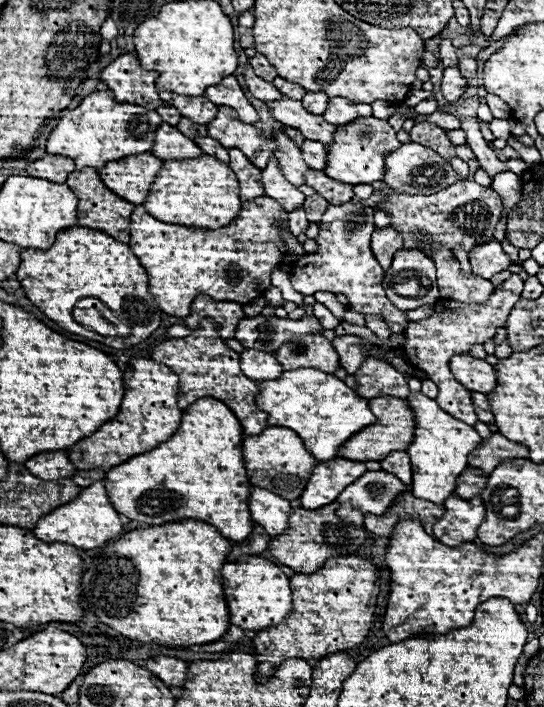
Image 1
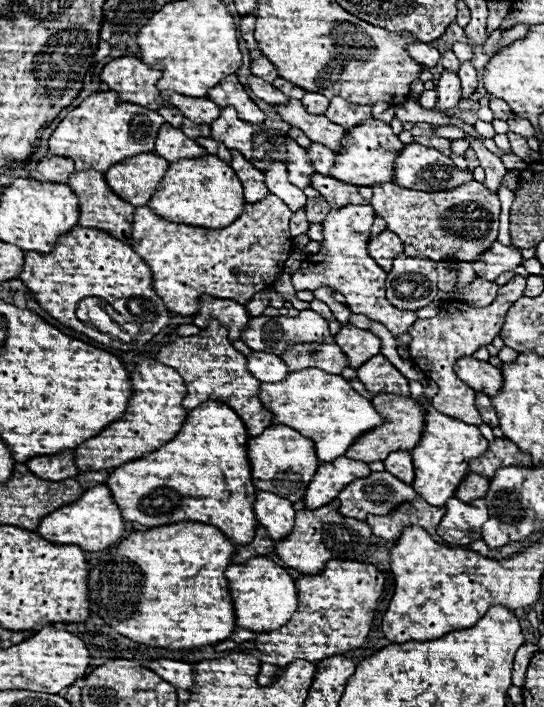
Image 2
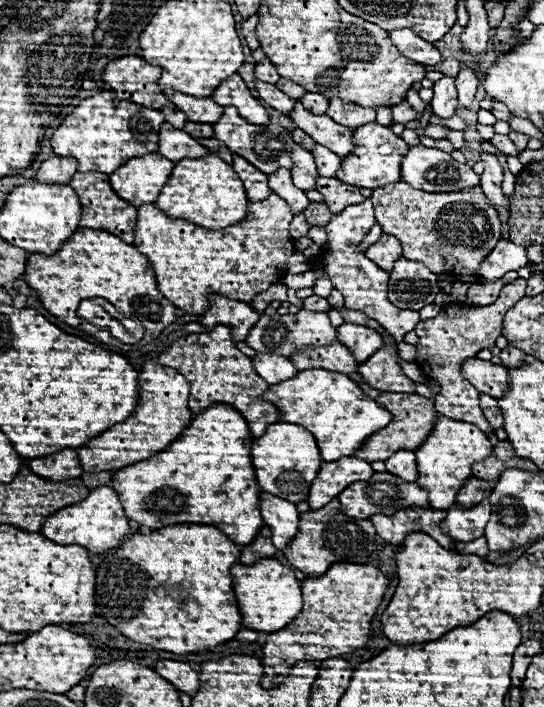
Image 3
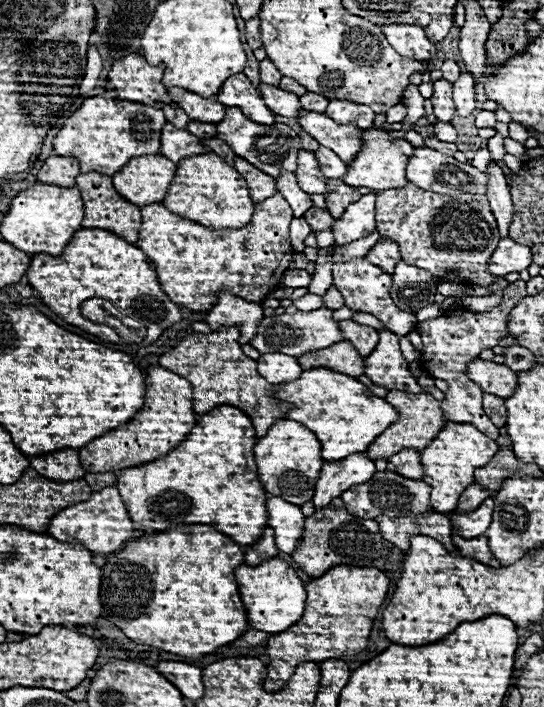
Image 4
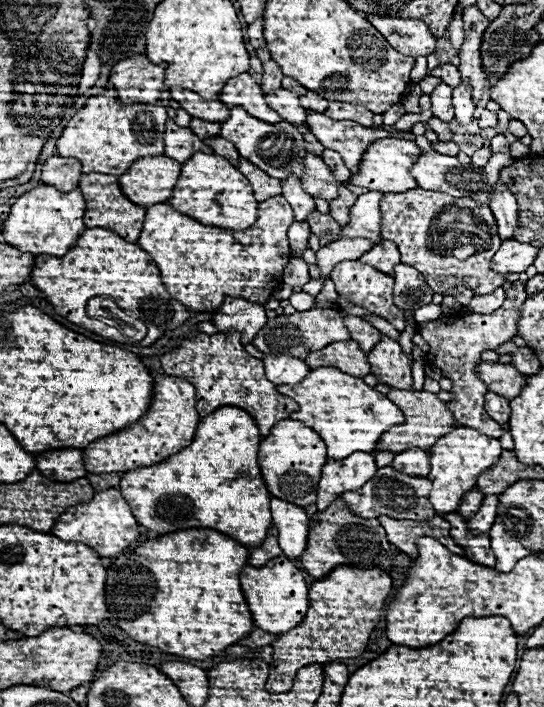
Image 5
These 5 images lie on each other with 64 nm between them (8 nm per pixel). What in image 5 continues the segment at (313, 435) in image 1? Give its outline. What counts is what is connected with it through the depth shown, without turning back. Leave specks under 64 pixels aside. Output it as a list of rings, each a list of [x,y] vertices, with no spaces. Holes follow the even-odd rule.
[[[330,366],[314,368],[300,384],[280,386],[280,394],[300,404],[300,410],[292,414],[292,420],[300,420],[314,428],[326,442],[328,458],[332,460],[342,460],[354,452],[372,452],[384,432],[404,424],[404,414],[386,398],[386,394],[380,394],[362,378]]]

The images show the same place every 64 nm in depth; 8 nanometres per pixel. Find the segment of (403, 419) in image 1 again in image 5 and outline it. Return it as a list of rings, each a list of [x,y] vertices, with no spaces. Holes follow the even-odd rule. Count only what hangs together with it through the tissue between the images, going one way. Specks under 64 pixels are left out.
[[[392,388],[386,396],[392,402],[396,402],[396,406],[400,406],[400,410],[406,416],[406,422],[404,422],[404,426],[394,426],[392,430],[388,430],[388,434],[384,434],[380,438],[380,442],[376,444],[376,450],[374,452],[380,452],[380,450],[404,452],[404,450],[410,450],[410,448],[428,450],[428,448],[432,448],[438,442],[438,438],[442,438],[444,434],[448,434],[452,428],[458,426],[458,422],[454,420],[454,414],[450,412],[448,404],[442,402],[438,398],[438,394],[424,392],[424,390],[422,392],[412,392],[412,390]]]

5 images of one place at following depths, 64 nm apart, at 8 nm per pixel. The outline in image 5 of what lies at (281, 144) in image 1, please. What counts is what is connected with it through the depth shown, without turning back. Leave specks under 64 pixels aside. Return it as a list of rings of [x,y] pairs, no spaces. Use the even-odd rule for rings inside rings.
[[[308,152],[304,158],[302,186],[314,198],[322,198],[322,200],[330,202],[332,198],[338,198],[338,188],[342,186],[342,182],[336,180],[332,170],[322,162],[320,156]]]

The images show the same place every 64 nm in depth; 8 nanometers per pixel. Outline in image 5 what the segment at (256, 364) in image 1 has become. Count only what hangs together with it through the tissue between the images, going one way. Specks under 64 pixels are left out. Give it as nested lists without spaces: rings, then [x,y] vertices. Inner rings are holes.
[[[268,354],[264,358],[264,368],[266,368],[266,378],[270,382],[280,384],[298,384],[302,382],[310,368],[304,364],[304,360],[288,356],[288,354]]]

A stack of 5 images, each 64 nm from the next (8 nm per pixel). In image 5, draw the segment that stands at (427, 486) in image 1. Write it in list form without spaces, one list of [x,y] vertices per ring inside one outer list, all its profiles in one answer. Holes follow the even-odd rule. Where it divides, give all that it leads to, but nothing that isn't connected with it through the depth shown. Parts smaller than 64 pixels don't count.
[[[458,426],[450,434],[442,436],[432,448],[430,448],[430,474],[428,480],[432,480],[434,488],[430,492],[430,502],[434,504],[438,514],[444,512],[456,512],[464,494],[476,486],[476,478],[490,470],[500,460],[502,448],[500,440],[488,438],[472,428]]]

